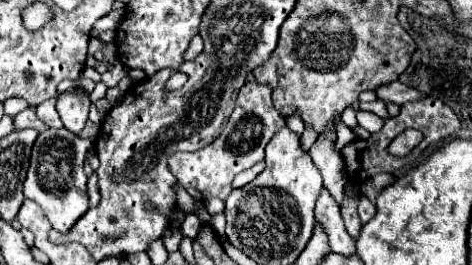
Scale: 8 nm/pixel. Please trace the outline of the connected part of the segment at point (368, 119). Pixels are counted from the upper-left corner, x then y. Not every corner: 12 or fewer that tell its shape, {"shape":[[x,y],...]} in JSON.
{"shape":[[357,111],[359,127],[379,131],[383,119],[375,113]]}

